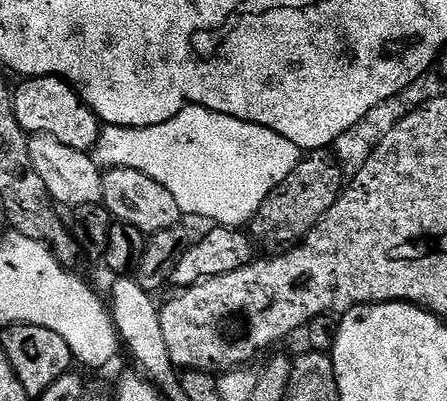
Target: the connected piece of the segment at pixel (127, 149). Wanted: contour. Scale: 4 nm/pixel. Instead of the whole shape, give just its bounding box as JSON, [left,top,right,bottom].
[93,105,301,223]

